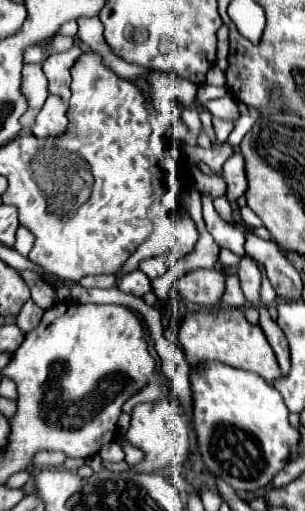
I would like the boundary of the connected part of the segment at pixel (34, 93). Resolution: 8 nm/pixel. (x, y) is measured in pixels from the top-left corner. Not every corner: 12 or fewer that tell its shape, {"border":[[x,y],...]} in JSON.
{"border":[[25,65],[21,93],[41,109],[49,91],[41,65]]}

